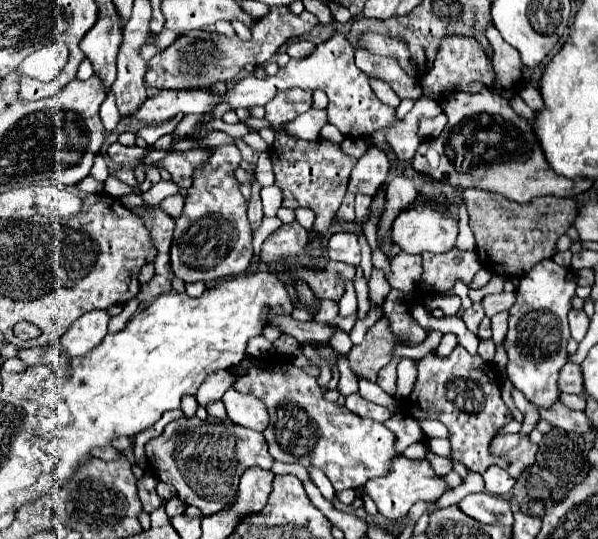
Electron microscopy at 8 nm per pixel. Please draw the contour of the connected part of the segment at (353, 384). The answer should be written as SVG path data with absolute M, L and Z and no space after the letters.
M341 354L338 359L337 367L339 369L340 378L337 389L343 396L349 396L359 390L358 378L349 367L347 355Z

